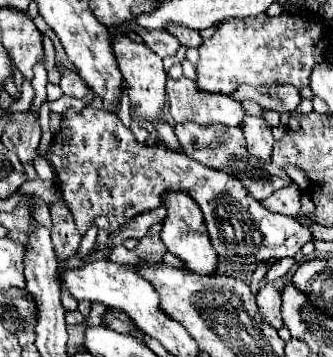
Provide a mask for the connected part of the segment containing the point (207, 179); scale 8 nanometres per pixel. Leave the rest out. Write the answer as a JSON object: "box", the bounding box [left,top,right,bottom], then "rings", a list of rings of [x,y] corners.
{"box":[46,105,312,273],"rings":[[[86,105],[80,113],[76,113],[74,109],[68,109],[66,113],[62,113],[62,129],[54,135],[54,141],[46,153],[46,159],[52,163],[58,175],[62,197],[74,217],[74,223],[80,235],[84,235],[90,227],[104,229],[104,231],[118,231],[132,217],[160,207],[166,193],[184,191],[200,205],[216,253],[224,259],[236,261],[236,265],[220,265],[220,271],[240,273],[242,265],[254,265],[268,259],[282,259],[288,255],[294,257],[302,249],[302,245],[312,239],[310,231],[302,227],[294,217],[272,213],[266,207],[262,207],[260,201],[252,199],[236,177],[210,169],[186,157],[184,153],[166,149],[164,145],[136,143],[132,131],[124,126],[116,115],[106,115],[106,111],[92,109],[90,105]]]}

